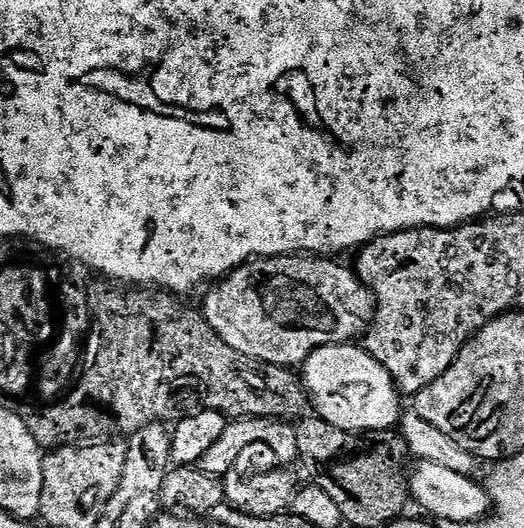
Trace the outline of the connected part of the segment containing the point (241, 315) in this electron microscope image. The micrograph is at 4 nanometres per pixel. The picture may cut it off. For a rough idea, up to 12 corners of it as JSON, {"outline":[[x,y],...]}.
{"outline":[[328,256],[253,258],[202,305],[254,360],[359,339],[372,294]]}

